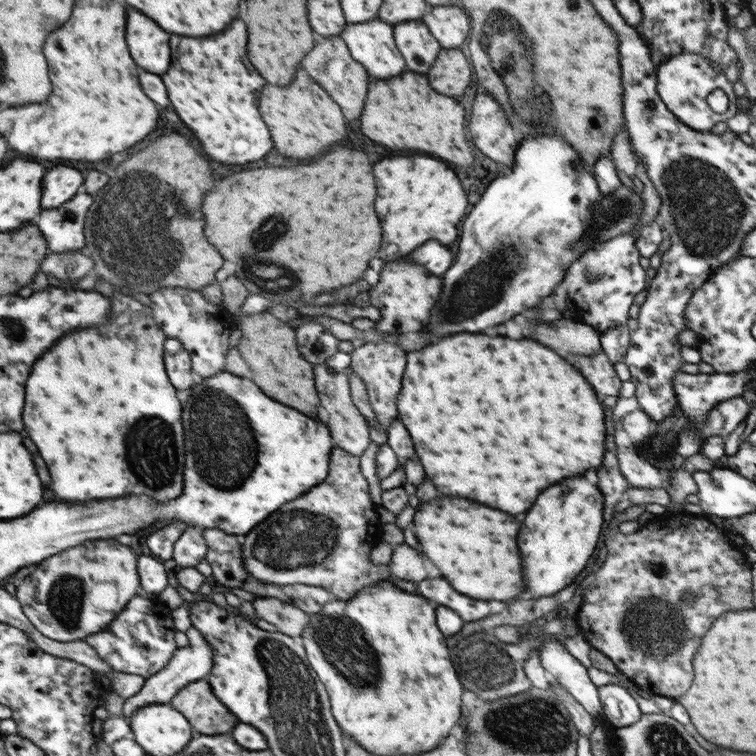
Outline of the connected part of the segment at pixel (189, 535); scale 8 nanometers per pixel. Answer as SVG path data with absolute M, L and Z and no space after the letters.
M189 526L175 543L172 559L181 568L197 568L206 559L208 549L204 529Z

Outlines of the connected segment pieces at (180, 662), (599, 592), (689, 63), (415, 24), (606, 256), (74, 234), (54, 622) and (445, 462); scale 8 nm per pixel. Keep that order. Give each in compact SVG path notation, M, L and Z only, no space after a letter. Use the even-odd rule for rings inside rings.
M191 626L187 630L186 634L190 639L190 646L180 646L177 652L174 654L174 658L169 662L169 666L159 674L146 679L144 687L141 692L136 696L127 699L125 702L124 716L130 720L132 716L139 709L143 709L145 706L155 705L155 704L171 704L171 701L177 697L177 694L187 685L193 682L207 679L212 672L212 666L215 664L215 649L211 647L211 643L205 639L201 631L195 629Z
M665 511L630 534L609 527L604 534L604 544L607 555L603 565L579 582L583 595L574 617L577 634L587 645L604 654L640 693L669 698L681 696L693 680L691 660L711 622L727 610L751 608L753 572L749 572L749 564L741 558L733 542L725 538L724 529L713 526L706 516L687 515L685 512ZM686 592L694 600L692 608L687 608L682 601Z
M682 52L675 56L662 59L657 65L657 91L667 108L680 122L696 131L708 132L717 122L723 122L738 111L731 84L723 78L723 72L716 70L708 58L700 54ZM712 90L723 90L728 98L728 109L724 113L715 113L709 109L705 96Z
M419 19L393 24L393 35L394 42L411 72L425 74L429 66L437 60L439 42L435 42L436 38L429 34L426 23L421 24Z
M634 227L625 234L618 234L604 243L597 243L578 259L570 262L559 286L555 286L549 295L549 300L553 301L554 309L561 318L587 324L599 334L612 326L627 322L635 295L646 288L645 271L637 262L633 232ZM589 267L594 267L599 272L598 279L593 282L586 281L584 277L585 270Z
M77 194L67 206L45 210L37 226L47 234L53 252L69 252L86 248L87 212L93 206L91 194Z
M117 540L84 542L76 546L75 550L66 550L33 567L16 588L16 596L30 621L47 638L65 643L84 640L91 634L105 631L136 596L152 597L142 586L139 557L129 546L123 546Z
M453 334L447 338L441 338L435 344L423 346L417 352L406 352L406 363L403 376L401 377L401 392L396 398L397 418L403 422L407 428L415 452L423 464L425 476L433 482L439 494L445 496L459 496L459 498L471 498L475 502L483 502L487 506L495 506L497 510L507 510L507 514L519 514L525 512L535 496L545 490L547 486L583 474L587 468L597 469L603 460L603 438L605 438L605 424L603 424L603 408L597 402L595 392L589 388L585 378L571 366L567 364L561 356L551 352L549 348L533 342L531 338L521 338L521 340L511 340L511 338L489 338L483 334Z

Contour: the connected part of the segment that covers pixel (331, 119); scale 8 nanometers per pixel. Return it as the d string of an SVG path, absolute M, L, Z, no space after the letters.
M303 70L295 74L295 86L265 86L261 110L267 118L269 132L271 126L275 128L273 150L277 146L281 154L287 154L291 158L315 156L345 136L343 114L339 112L339 106Z

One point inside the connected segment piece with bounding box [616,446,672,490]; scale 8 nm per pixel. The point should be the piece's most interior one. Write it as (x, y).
(638, 473)

